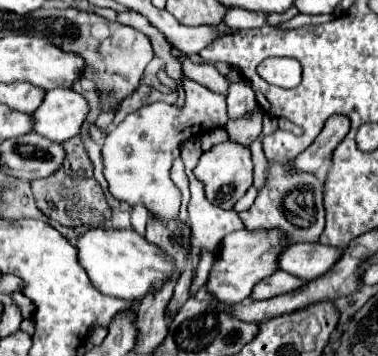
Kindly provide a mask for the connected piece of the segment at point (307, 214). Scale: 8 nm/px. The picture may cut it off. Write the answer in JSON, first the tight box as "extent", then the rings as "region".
{"extent":[239,162,325,244],"region":[[[269,162],[267,184],[259,192],[255,204],[239,212],[247,230],[281,230],[285,234],[287,244],[299,242],[317,242],[323,226],[325,226],[325,208],[323,208],[323,182],[319,182],[313,174],[291,172],[291,164]]]}

